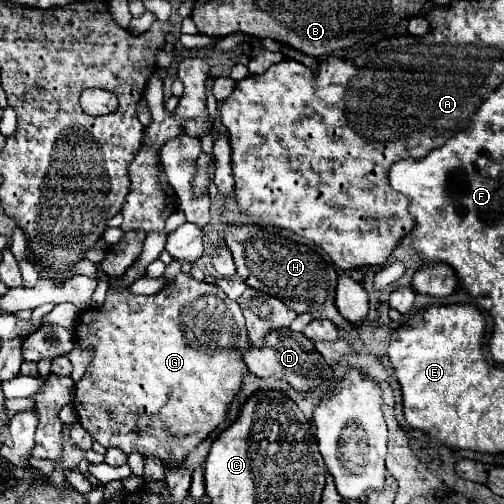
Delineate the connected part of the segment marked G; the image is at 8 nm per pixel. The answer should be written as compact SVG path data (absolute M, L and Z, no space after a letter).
M180 274L172 288L162 288L158 294L154 296L132 296L128 292L128 288L120 288L120 290L108 290L106 294L106 302L102 306L102 310L86 310L84 314L78 316L78 324L76 324L76 338L78 344L82 346L92 346L94 348L94 360L90 362L86 374L82 376L80 382L76 382L76 390L74 390L74 408L78 412L78 420L80 424L88 430L88 434L100 442L102 446L116 446L126 454L138 452L144 460L160 460L164 466L180 466L184 464L186 456L198 446L202 444L208 434L218 428L222 422L226 422L226 414L232 406L232 402L236 400L242 380L248 374L246 362L244 362L244 354L248 352L248 330L244 324L244 316L240 312L240 306L230 300L216 284L206 284L206 282L198 282L194 280L190 274Z

